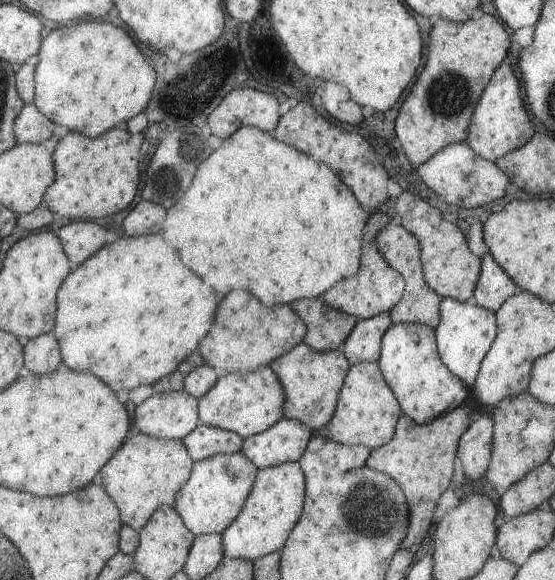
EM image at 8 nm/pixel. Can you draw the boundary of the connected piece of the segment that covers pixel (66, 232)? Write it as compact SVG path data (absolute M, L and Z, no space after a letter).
M73 220L54 232L64 244L65 252L77 270L83 262L107 245L107 227L98 221Z

